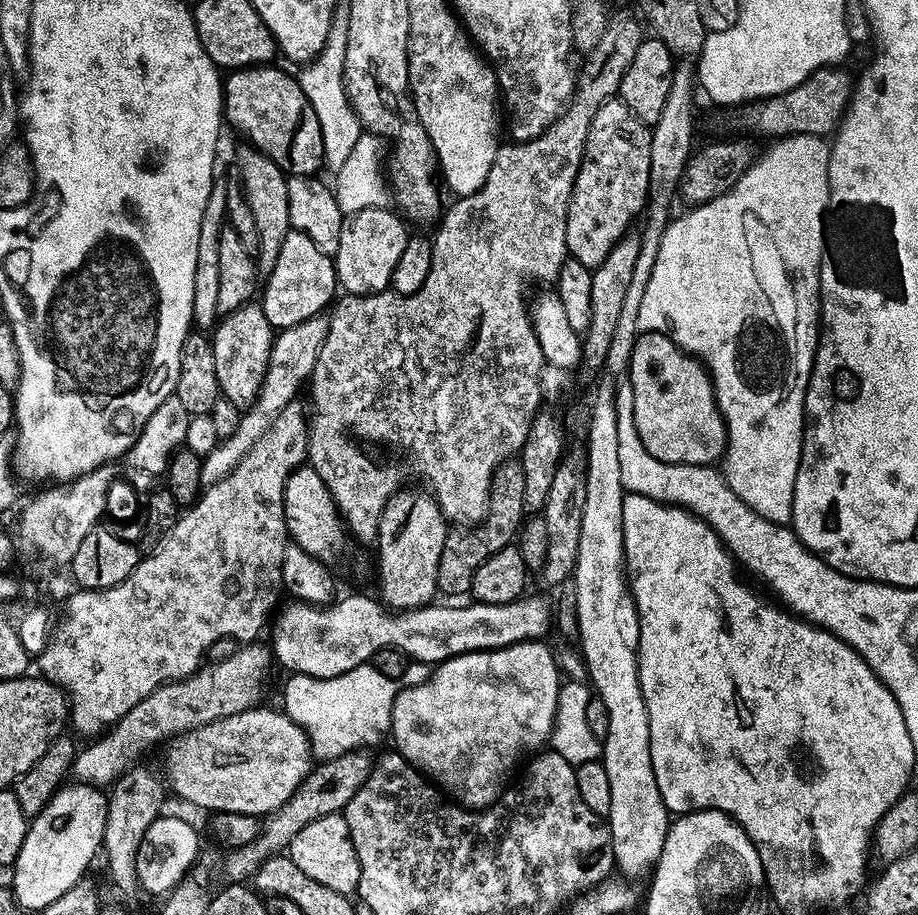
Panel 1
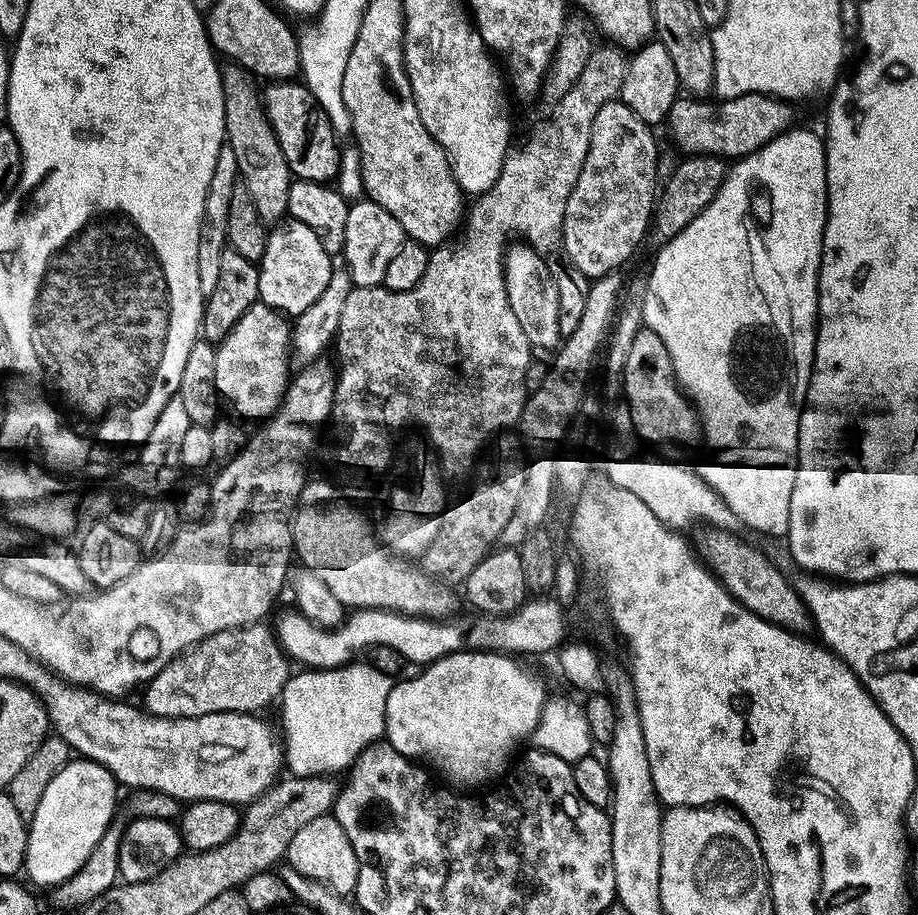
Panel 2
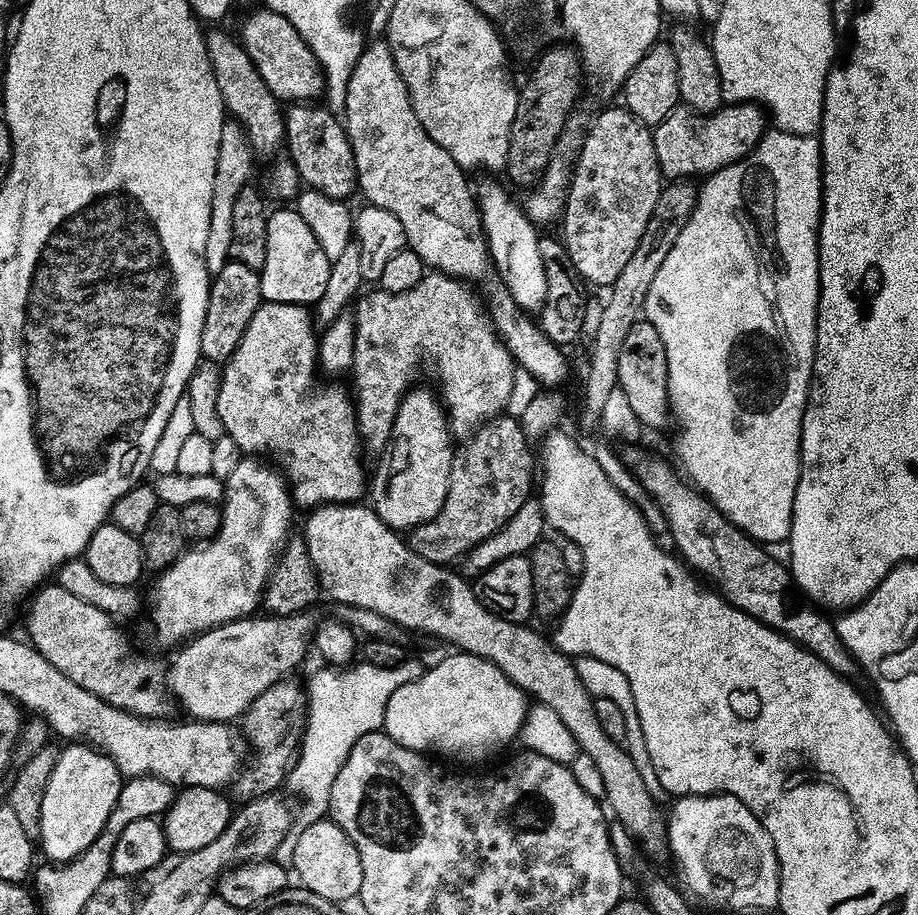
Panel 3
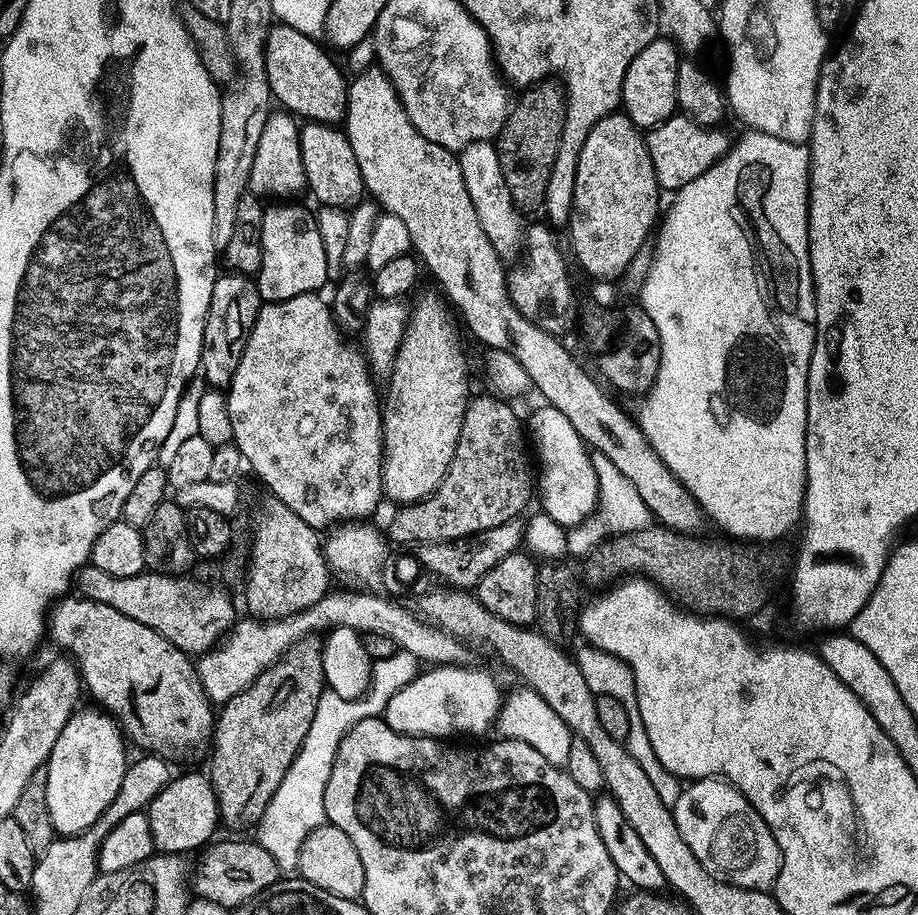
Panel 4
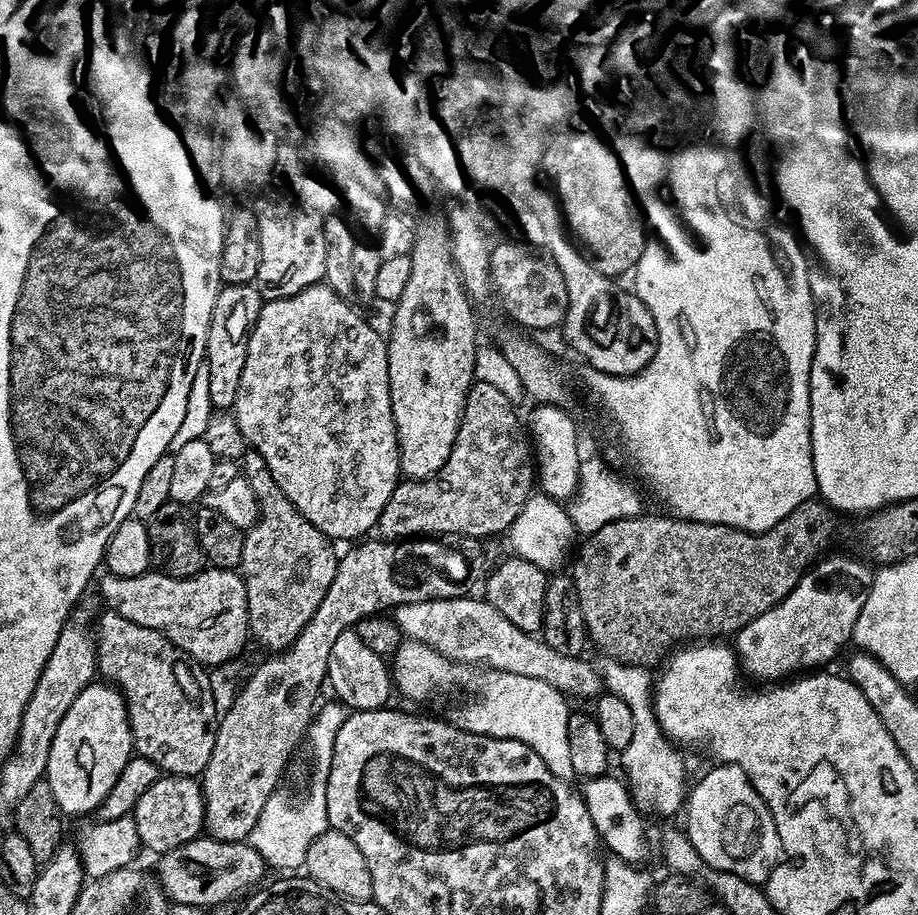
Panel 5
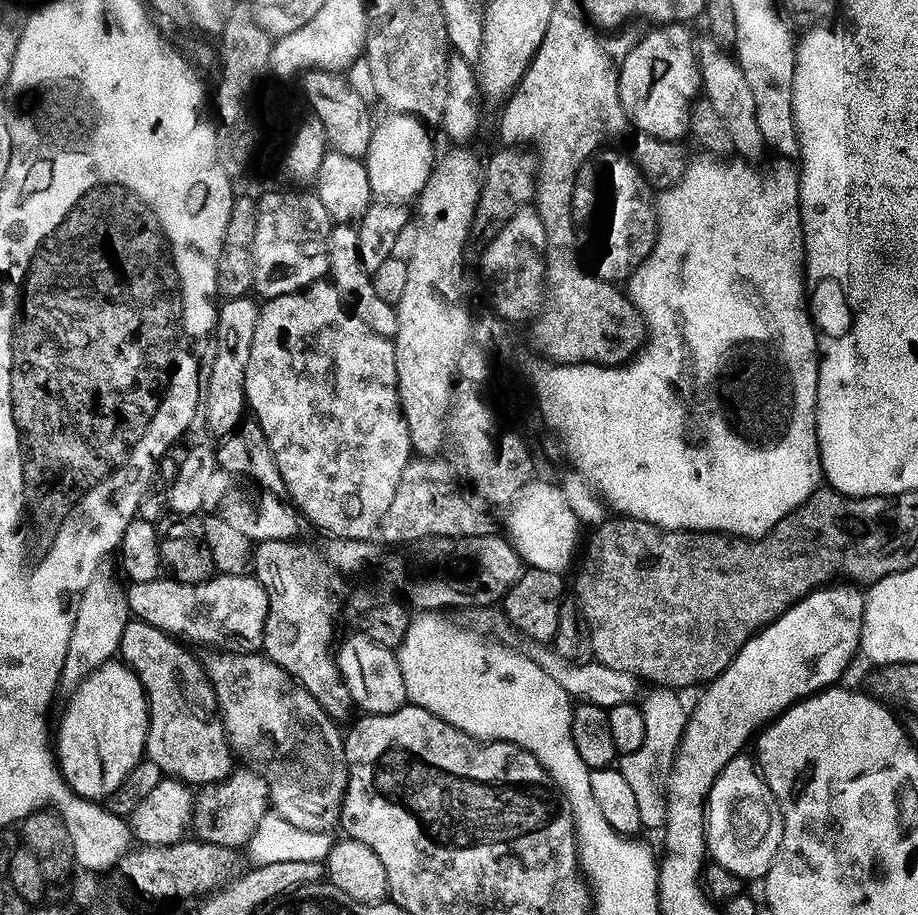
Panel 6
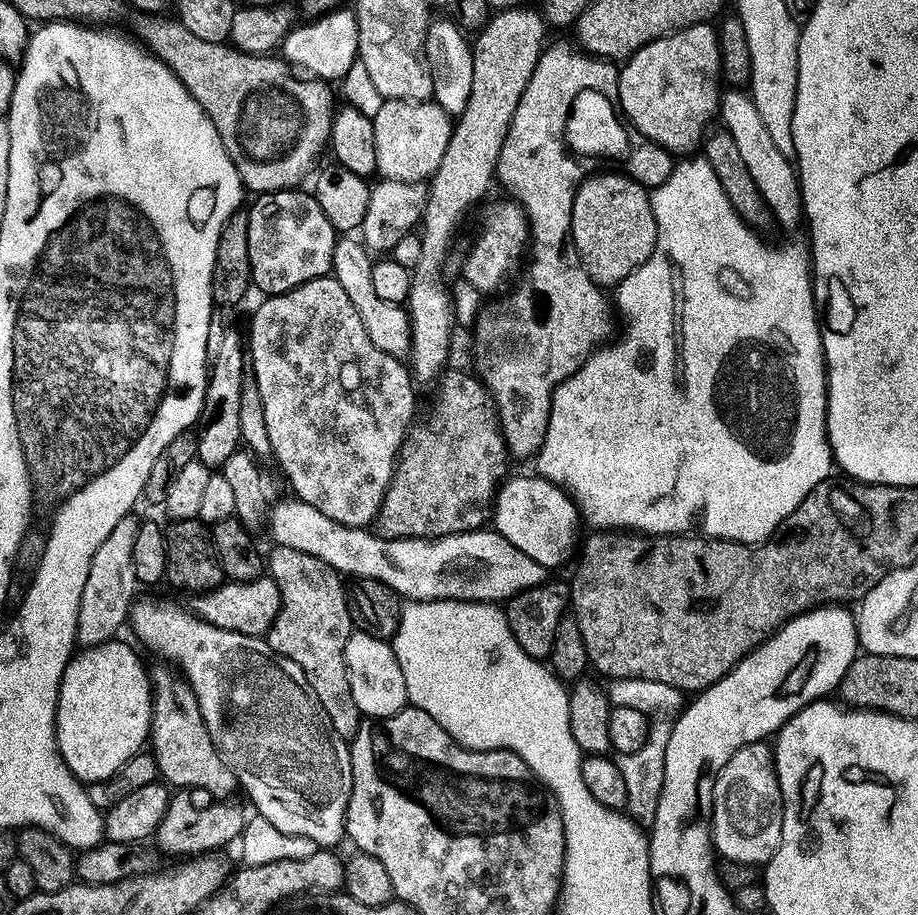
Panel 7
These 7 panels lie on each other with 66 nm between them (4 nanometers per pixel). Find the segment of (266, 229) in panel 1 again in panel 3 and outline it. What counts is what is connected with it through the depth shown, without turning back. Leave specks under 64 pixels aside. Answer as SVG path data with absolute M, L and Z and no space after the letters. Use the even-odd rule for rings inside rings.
M212 28L205 33L205 40L211 72L214 74L214 82L217 83L225 111L237 123L243 125L253 153L257 157L268 156L276 151L279 145L281 147L286 138L285 117L280 102L263 82L257 68L250 62L249 55L239 41L226 31L216 29L220 28Z

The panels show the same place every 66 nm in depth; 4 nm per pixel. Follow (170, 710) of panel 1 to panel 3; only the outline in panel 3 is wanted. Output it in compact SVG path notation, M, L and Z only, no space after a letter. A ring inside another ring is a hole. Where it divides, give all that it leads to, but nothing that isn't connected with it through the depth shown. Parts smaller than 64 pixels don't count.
M253 614L250 616L245 616L242 620L232 619L229 624L220 624L216 628L210 628L207 632L202 632L196 635L193 635L191 639L187 641L179 649L180 653L173 658L172 662L170 661L170 667L167 669L168 682L171 688L171 691L174 693L175 699L178 701L180 699L180 704L182 707L188 711L187 715L189 717L203 720L205 722L232 722L235 721L238 717L241 717L242 714L247 711L248 707L254 702L256 698L264 690L268 690L270 686L274 686L275 683L278 683L279 680L285 679L300 662L300 647L304 643L311 641L314 636L314 623L308 617L308 614Z

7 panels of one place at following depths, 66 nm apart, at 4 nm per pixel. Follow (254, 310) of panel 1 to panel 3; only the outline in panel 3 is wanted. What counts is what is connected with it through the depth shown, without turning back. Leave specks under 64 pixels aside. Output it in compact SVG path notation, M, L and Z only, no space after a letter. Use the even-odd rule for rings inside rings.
M261 303L260 309L250 318L250 326L246 326L246 334L238 342L238 348L234 354L223 365L220 373L220 393L218 394L218 417L222 420L225 433L238 442L241 453L244 454L264 454L269 452L273 456L271 459L282 469L287 483L290 485L290 495L293 505L304 507L304 510L319 508L322 504L346 504L356 502L360 496L366 492L366 472L364 476L364 464L360 461L360 448L362 441L360 438L360 427L356 424L356 406L353 397L344 388L332 384L329 388L312 388L316 384L316 372L318 373L318 332L314 327L314 316L305 305L302 304L269 304Z

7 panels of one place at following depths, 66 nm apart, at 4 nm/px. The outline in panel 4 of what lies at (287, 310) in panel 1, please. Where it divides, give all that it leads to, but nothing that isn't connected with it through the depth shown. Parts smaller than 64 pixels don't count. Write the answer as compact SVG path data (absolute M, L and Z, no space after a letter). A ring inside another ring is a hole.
M276 203L273 208L265 207L262 218L262 266L255 281L264 302L316 292L330 280L326 250L322 250L322 234L318 234L315 215L300 204Z

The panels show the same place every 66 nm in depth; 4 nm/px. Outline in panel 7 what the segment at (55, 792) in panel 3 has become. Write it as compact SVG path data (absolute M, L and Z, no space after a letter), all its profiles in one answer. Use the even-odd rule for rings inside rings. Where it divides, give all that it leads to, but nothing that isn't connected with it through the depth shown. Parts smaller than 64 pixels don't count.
M120 638L107 640L104 644L95 644L92 648L84 648L81 653L81 656L80 653L73 655L68 661L68 665L64 667L64 677L60 679L60 698L56 702L56 744L60 748L60 757L63 758L65 766L75 774L77 780L94 784L99 780L112 779L131 756L137 755L143 749L140 748L143 744L145 747L152 730L153 689L149 669L146 666L144 669L139 654L130 645L123 644Z

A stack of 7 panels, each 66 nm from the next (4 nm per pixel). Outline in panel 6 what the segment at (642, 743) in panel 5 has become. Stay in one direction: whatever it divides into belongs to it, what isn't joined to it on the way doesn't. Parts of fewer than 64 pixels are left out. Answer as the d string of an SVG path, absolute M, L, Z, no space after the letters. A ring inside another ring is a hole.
M655 685L640 704L643 716L643 744L634 752L625 753L618 762L619 772L632 789L641 827L661 829L667 808L667 780L676 749L688 724L689 709L675 689Z

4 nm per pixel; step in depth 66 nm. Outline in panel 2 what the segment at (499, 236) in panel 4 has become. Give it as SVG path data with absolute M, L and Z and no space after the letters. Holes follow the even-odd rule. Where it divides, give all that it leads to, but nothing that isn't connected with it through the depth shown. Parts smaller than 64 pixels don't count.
M523 245L518 250L509 249L504 259L504 285L510 308L518 320L522 332L533 349L557 349L562 342L559 322L559 292L556 281L551 276L545 257L531 245Z

